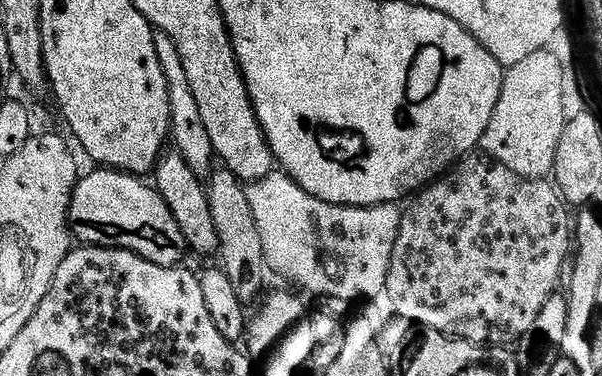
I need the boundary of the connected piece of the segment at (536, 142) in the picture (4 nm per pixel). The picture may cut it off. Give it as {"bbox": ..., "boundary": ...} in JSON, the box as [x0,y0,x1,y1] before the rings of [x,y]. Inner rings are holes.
{"bbox":[480,52,561,180],"boundary":[[[537,52],[529,58],[523,58],[521,62],[516,62],[516,66],[505,69],[500,102],[496,102],[496,110],[492,110],[492,122],[488,122],[488,130],[484,130],[480,148],[497,164],[508,166],[508,170],[529,180],[540,180],[553,173],[556,162],[554,147],[558,143],[561,126],[561,72],[558,62],[554,56]]]}

